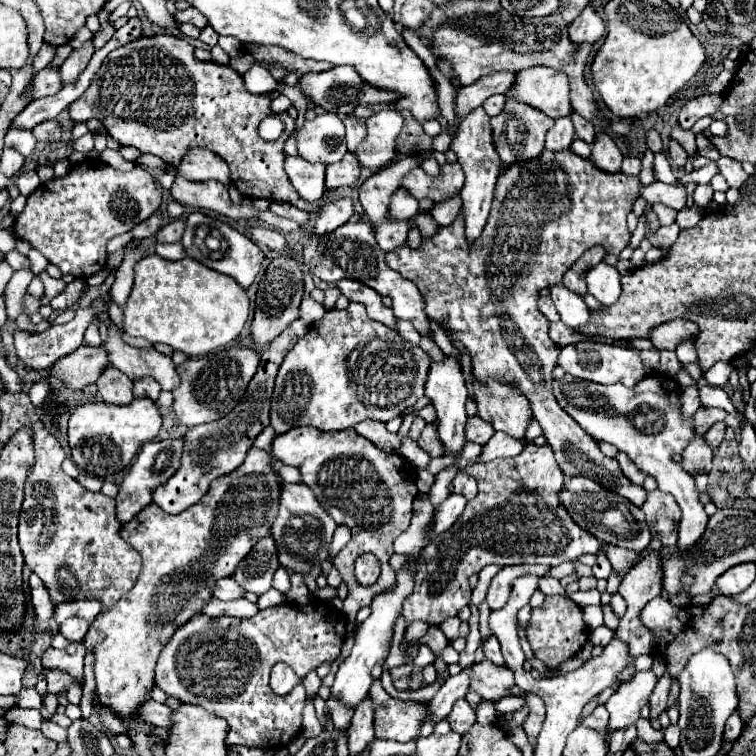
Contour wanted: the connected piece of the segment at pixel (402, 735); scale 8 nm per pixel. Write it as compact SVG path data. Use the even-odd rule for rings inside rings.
M381 679L373 681L369 695L375 705L377 739L393 739L399 743L407 743L419 737L419 729L429 715L429 703L393 699L381 687Z

